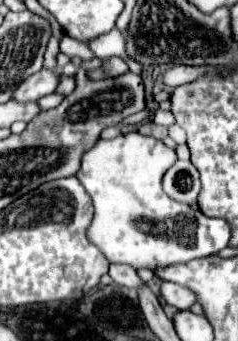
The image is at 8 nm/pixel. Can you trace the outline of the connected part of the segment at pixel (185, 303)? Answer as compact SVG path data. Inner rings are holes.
M163 282L161 294L177 310L187 310L197 302L197 294L193 290L185 288L181 284L175 284L175 282Z

